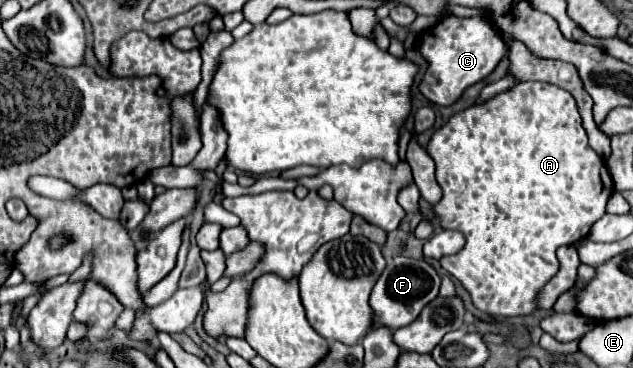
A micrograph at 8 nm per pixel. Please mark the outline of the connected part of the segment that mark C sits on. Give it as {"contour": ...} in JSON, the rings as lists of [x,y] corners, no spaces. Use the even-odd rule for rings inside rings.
{"contour":[[[446,17],[440,19],[432,29],[420,33],[420,53],[428,61],[428,69],[420,81],[420,91],[426,99],[438,105],[452,105],[466,87],[486,79],[496,65],[510,53],[508,45],[500,41],[500,33],[492,29],[488,17]]]}

